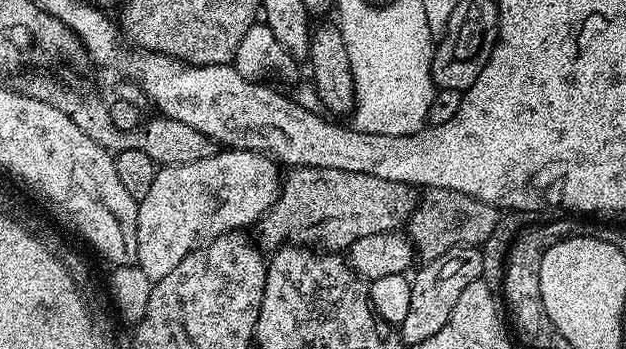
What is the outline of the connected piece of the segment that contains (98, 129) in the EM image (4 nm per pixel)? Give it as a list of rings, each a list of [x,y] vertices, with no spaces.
[[[36,73],[32,80],[26,86],[27,94],[33,95],[38,101],[46,101],[46,105],[54,105],[54,109],[62,109],[90,141],[94,141],[99,147],[104,148],[109,153],[125,151],[133,147],[142,149],[146,157],[150,157],[160,167],[177,167],[178,165],[190,165],[190,161],[202,161],[206,157],[215,155],[218,150],[218,144],[212,139],[207,139],[198,129],[191,128],[190,125],[183,124],[182,121],[174,121],[163,117],[156,119],[145,118],[139,127],[133,131],[123,131],[118,129],[110,121],[108,112],[108,103],[100,100],[92,91],[83,91],[80,87],[71,87],[64,79],[59,79],[52,73]]]

